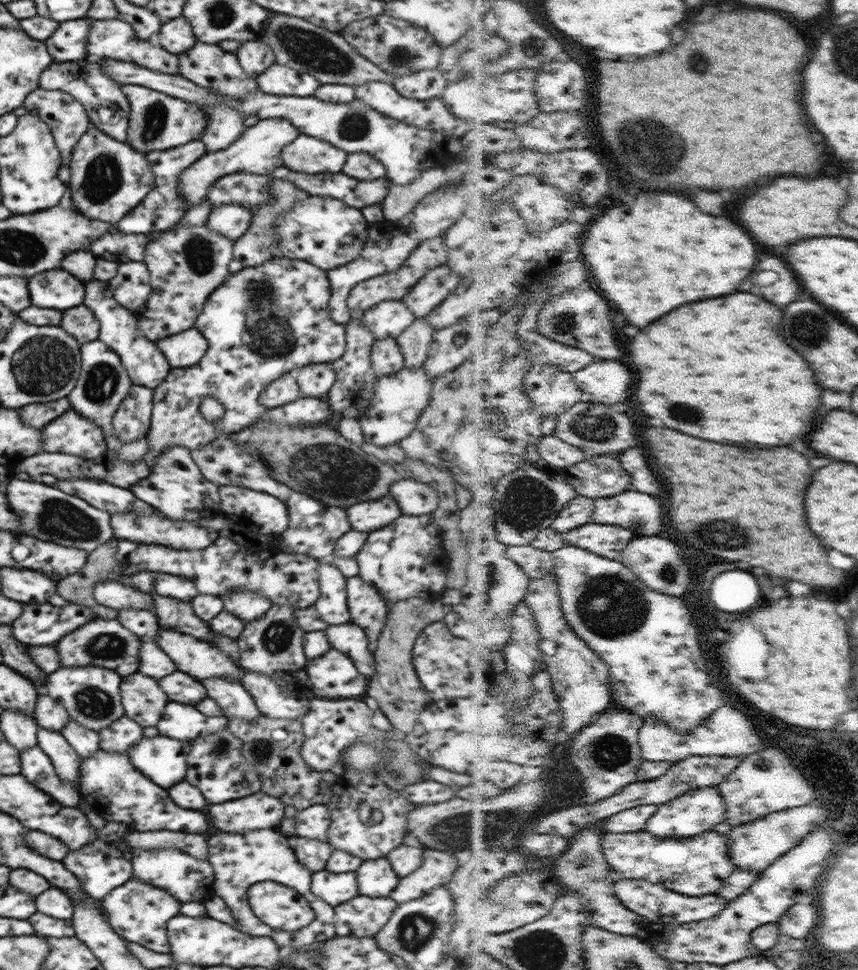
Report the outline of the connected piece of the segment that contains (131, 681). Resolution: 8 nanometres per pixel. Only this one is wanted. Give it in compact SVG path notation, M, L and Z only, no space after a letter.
M136 672L124 676L121 683L121 702L125 716L142 727L157 727L168 705L159 680Z

